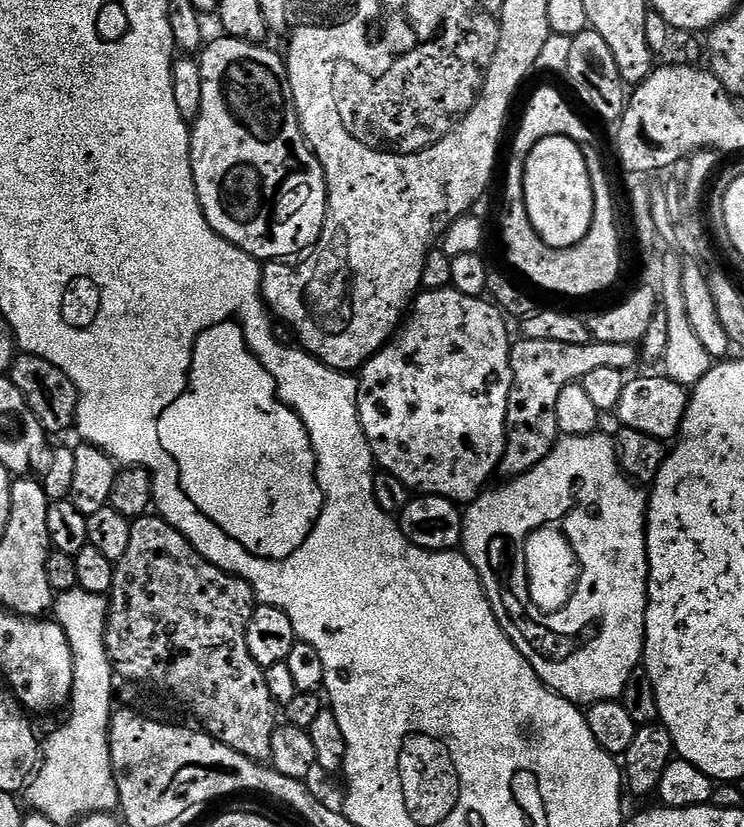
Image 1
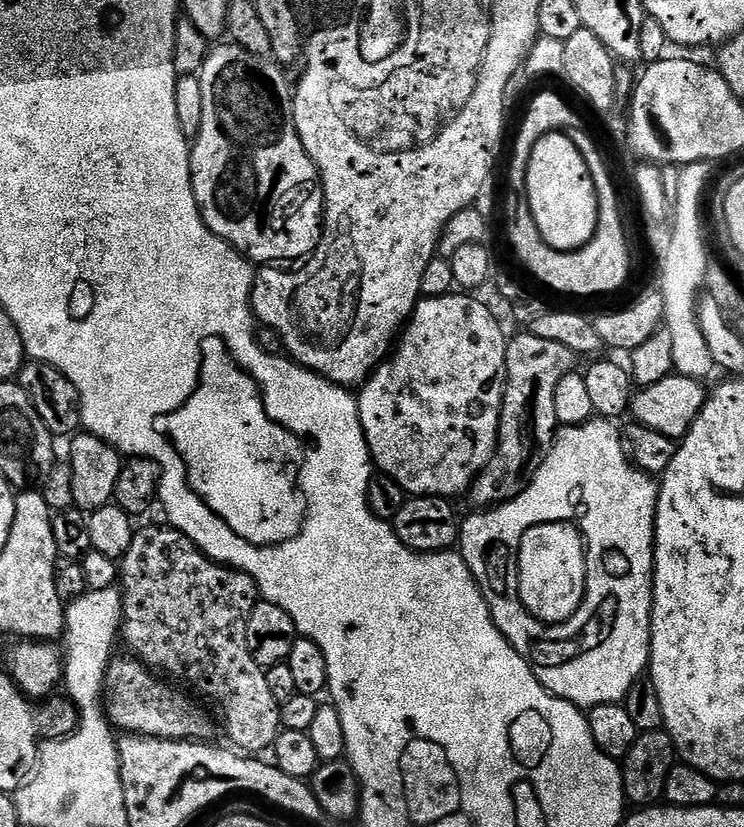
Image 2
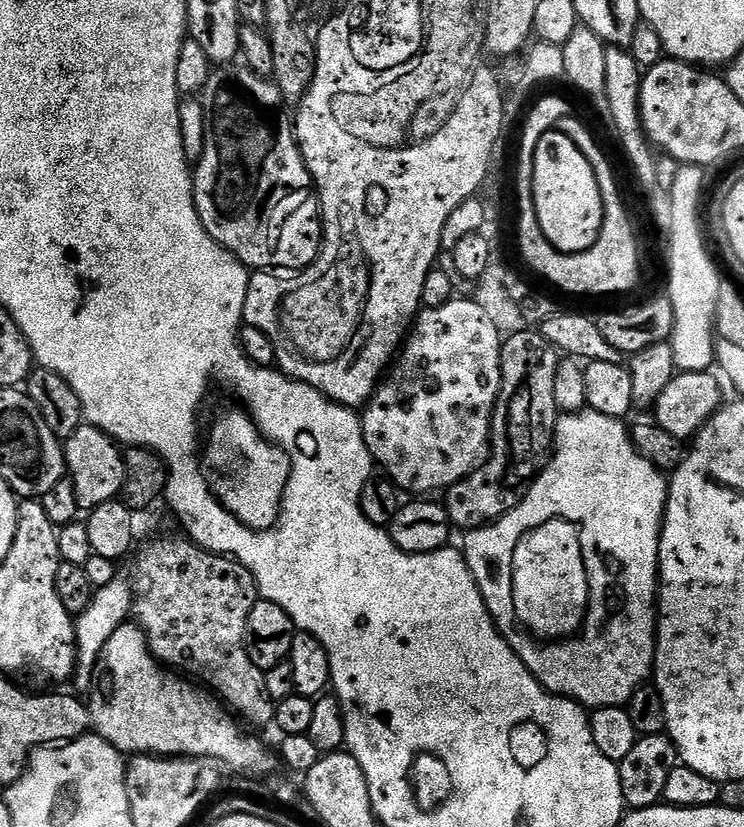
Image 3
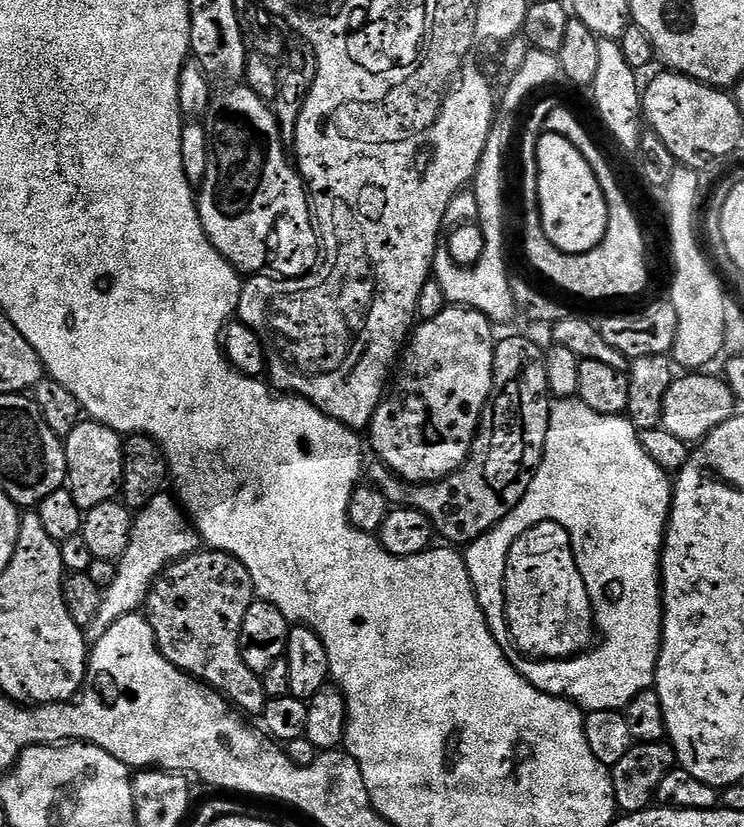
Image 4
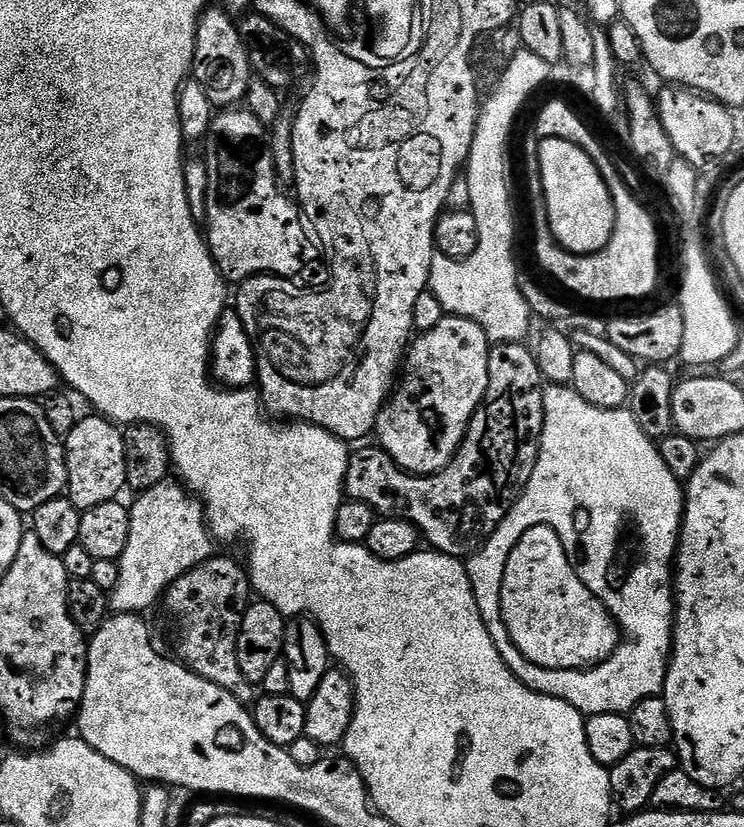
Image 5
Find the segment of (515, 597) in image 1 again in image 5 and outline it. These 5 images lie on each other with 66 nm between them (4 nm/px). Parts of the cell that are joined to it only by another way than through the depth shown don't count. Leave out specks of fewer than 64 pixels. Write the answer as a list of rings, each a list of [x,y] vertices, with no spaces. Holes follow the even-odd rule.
[[[554,384],[545,387],[544,429],[540,435],[540,457],[534,466],[534,474],[530,478],[530,482],[524,487],[524,493],[516,499],[516,504],[508,511],[508,516],[498,526],[498,530],[494,530],[494,534],[485,542],[483,548],[475,556],[471,557],[466,564],[468,577],[472,583],[472,593],[478,602],[478,610],[486,622],[486,630],[490,630],[490,638],[494,638],[494,646],[498,650],[498,654],[502,654],[506,666],[510,666],[510,670],[522,681],[525,688],[529,688],[535,692],[541,692],[547,696],[553,696],[562,702],[570,702],[570,706],[574,706],[579,712],[584,713],[585,717],[597,716],[598,714],[614,714],[615,712],[627,714],[632,711],[634,706],[638,706],[638,702],[642,702],[651,696],[659,696],[663,693],[666,674],[668,673],[668,661],[672,659],[672,625],[676,619],[673,564],[676,559],[676,546],[680,543],[680,525],[684,523],[685,499],[686,492],[682,487],[681,481],[676,479],[676,475],[670,470],[670,466],[666,466],[666,462],[662,462],[659,447],[641,430],[638,422],[632,417],[631,411],[625,410],[624,408],[599,408],[598,406],[590,406],[590,402],[586,402],[586,398],[582,398],[570,386],[563,384]],[[543,524],[546,527],[552,527],[557,532],[558,538],[563,542],[565,550],[569,554],[574,554],[571,557],[571,561],[579,578],[601,600],[605,607],[608,608],[609,614],[616,620],[622,629],[623,635],[627,639],[628,636],[632,639],[632,644],[636,647],[636,652],[625,652],[625,650],[616,651],[608,660],[602,661],[601,664],[594,665],[592,668],[586,668],[584,671],[552,672],[550,669],[538,667],[534,662],[530,662],[525,654],[516,650],[516,646],[511,640],[510,631],[507,630],[506,622],[503,621],[502,616],[503,575],[506,573],[507,559],[510,558],[511,551],[514,550],[514,546],[518,540],[522,538],[528,528],[542,526]]]

